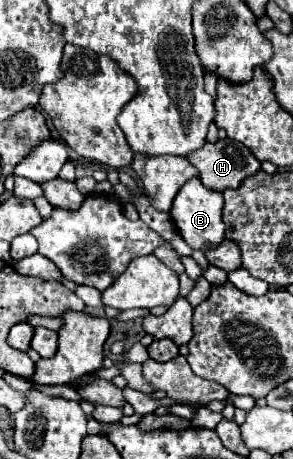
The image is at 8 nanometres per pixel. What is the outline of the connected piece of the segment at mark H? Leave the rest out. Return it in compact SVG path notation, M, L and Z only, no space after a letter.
M228 140L228 144L204 144L200 150L192 152L188 160L200 172L202 184L216 192L238 188L246 176L260 170L260 162L252 152L234 140Z

